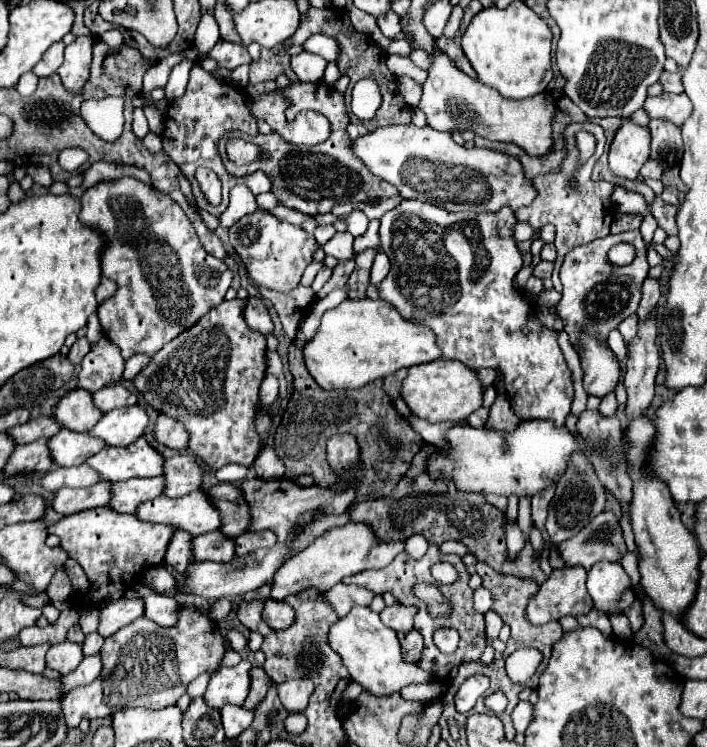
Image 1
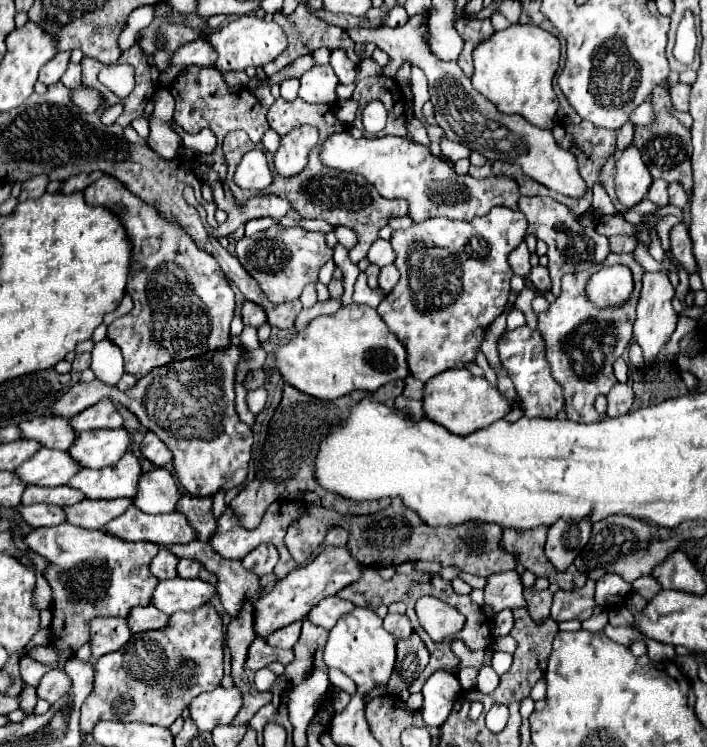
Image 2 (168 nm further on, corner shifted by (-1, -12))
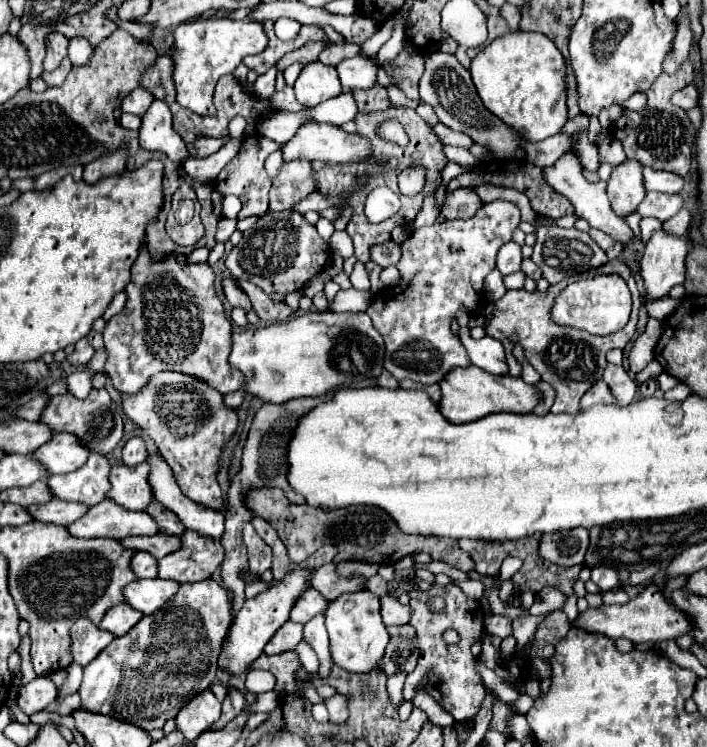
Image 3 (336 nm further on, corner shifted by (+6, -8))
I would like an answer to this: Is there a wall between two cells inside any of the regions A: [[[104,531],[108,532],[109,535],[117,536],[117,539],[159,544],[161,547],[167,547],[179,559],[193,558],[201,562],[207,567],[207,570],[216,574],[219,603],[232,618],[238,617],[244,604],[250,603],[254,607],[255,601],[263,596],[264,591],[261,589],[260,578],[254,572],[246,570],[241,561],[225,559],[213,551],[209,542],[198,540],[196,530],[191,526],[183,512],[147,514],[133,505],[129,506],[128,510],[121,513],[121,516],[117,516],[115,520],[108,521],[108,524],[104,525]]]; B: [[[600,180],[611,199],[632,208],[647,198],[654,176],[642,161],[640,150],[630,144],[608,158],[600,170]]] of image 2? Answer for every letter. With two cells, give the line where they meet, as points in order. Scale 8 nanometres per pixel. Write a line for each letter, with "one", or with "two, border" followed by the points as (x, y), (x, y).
A: two, border (196, 539), (188, 543), (173, 544), (167, 547)
B: two, border (616, 154), (614, 192), (617, 198)

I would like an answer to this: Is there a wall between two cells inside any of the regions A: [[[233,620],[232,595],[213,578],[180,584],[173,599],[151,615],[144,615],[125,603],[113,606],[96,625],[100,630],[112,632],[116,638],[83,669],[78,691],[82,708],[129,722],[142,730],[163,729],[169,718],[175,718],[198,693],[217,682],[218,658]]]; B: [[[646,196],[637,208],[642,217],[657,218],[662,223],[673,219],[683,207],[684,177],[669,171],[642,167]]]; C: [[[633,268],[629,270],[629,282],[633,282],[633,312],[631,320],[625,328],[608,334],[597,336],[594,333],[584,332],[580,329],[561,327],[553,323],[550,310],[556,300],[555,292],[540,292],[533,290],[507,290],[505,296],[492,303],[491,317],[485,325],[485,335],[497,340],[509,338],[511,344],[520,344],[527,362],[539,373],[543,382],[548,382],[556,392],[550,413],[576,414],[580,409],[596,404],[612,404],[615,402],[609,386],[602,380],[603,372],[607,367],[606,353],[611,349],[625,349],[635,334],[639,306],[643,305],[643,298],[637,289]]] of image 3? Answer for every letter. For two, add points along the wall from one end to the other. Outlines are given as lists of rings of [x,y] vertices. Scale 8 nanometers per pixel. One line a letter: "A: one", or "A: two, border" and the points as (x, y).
A: two, border (143, 614), (125, 633), (116, 637)
B: two, border (646, 191), (679, 192), (682, 194)
C: two, border (601, 379), (598, 379), (580, 397), (580, 408)

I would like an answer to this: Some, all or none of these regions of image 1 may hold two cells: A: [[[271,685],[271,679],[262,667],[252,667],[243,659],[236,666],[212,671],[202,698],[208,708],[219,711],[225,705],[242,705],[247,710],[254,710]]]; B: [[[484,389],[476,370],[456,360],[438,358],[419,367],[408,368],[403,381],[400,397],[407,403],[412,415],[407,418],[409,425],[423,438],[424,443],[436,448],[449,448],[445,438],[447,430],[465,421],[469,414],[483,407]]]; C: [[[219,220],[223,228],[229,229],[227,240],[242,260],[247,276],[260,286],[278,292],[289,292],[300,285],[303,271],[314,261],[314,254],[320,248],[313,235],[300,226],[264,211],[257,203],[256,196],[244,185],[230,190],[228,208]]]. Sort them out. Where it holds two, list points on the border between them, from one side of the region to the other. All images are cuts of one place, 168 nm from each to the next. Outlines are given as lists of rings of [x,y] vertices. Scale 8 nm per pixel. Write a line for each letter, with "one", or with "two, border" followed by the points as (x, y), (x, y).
A: two, border (252, 667), (249, 670), (248, 694), (242, 701), (242, 704)
B: two, border (412, 414), (432, 422), (447, 420), (455, 423)
C: two, border (261, 209), (247, 213), (228, 228)

